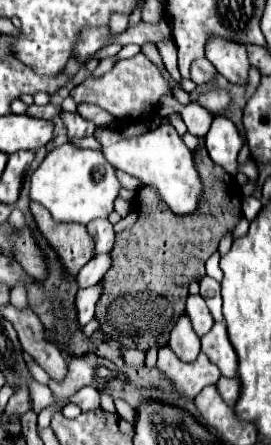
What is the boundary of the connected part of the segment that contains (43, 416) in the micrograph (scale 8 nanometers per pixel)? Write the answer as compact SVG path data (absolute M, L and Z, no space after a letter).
M48 405L46 409L42 409L40 415L38 415L38 429L48 427L48 425L50 425L50 417L52 417L52 413L56 413L56 411L60 411L60 409L62 409L60 405Z

